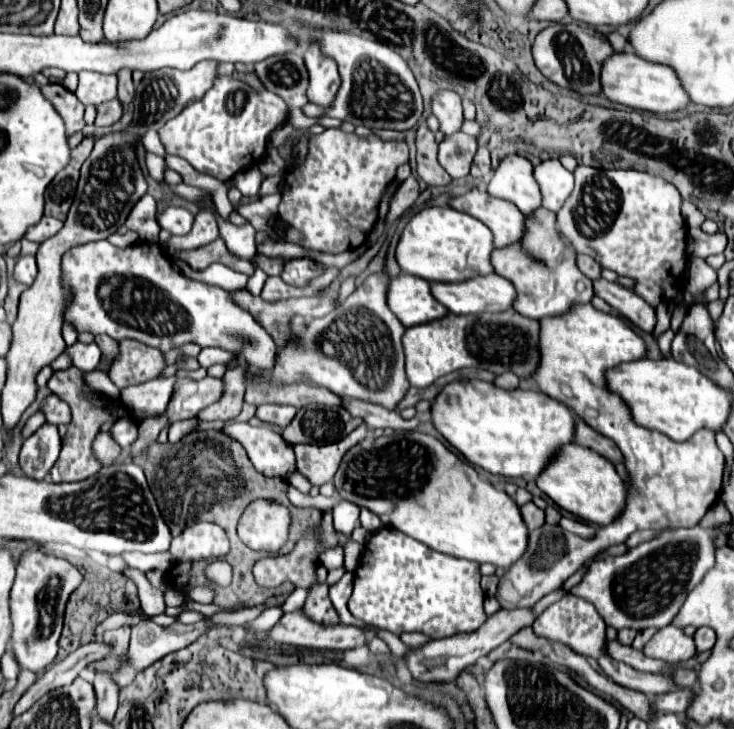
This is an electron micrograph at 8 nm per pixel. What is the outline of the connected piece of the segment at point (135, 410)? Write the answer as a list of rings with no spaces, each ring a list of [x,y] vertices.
[[[172,376],[166,380],[150,380],[150,382],[138,384],[138,386],[128,386],[122,390],[120,400],[126,404],[126,408],[136,418],[162,414],[172,396],[174,382],[176,382],[176,378]]]

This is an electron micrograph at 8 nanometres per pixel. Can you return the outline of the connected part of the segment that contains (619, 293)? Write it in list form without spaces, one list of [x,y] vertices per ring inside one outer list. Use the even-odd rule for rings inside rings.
[[[604,278],[594,280],[594,294],[604,298],[616,312],[620,312],[624,318],[628,318],[634,326],[638,326],[644,332],[652,332],[656,324],[656,314],[650,304],[646,304],[640,296],[636,296],[632,290],[622,288],[616,282],[608,282]]]

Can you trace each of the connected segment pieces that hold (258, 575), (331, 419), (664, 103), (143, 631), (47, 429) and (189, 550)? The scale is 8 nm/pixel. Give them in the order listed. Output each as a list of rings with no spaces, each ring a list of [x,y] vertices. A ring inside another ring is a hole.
[[[324,512],[322,520],[318,524],[318,528],[310,528],[302,540],[296,542],[294,550],[290,554],[284,556],[276,556],[276,558],[260,558],[254,564],[254,578],[262,588],[276,588],[282,582],[290,580],[296,588],[310,588],[316,582],[316,568],[318,568],[318,556],[322,552],[326,552],[328,548],[336,548],[338,546],[338,534],[332,526],[332,512]]]
[[[310,404],[296,412],[294,420],[284,428],[282,438],[286,442],[290,442],[292,446],[296,446],[296,444],[330,444],[330,442],[342,440],[352,430],[356,430],[356,426],[360,426],[360,424],[362,424],[362,420],[352,418],[348,412],[344,412],[344,408],[328,408],[324,404]]]
[[[630,50],[614,52],[608,60],[604,60],[604,68],[600,70],[600,84],[602,84],[602,94],[606,98],[610,98],[612,102],[624,104],[628,108],[634,108],[634,110],[666,114],[666,112],[678,112],[690,102],[688,94],[684,92],[672,68],[648,62]]]
[[[142,620],[142,622],[138,622],[136,626],[132,626],[132,640],[130,640],[130,650],[128,650],[128,664],[126,664],[124,668],[120,668],[120,672],[118,672],[118,674],[120,674],[120,676],[118,676],[118,686],[120,686],[120,688],[122,688],[122,686],[128,686],[140,670],[148,668],[152,662],[160,660],[162,656],[166,656],[166,654],[170,654],[170,652],[176,652],[176,650],[180,650],[180,648],[186,648],[186,646],[192,644],[200,634],[204,634],[206,628],[210,628],[210,626],[212,626],[212,624],[206,622],[206,620],[200,620],[200,622],[190,624],[190,626],[178,624],[178,622],[172,624],[172,626],[158,626],[158,624],[154,624],[152,620]]]
[[[42,424],[22,446],[20,466],[22,474],[42,480],[54,466],[60,454],[60,436],[54,424]]]
[[[198,522],[172,540],[170,554],[178,562],[222,558],[228,554],[226,532],[216,524]]]

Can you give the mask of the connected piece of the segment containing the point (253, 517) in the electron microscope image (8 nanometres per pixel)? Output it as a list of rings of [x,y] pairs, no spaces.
[[[255,500],[242,514],[237,533],[240,540],[252,550],[278,552],[288,540],[290,514],[278,502]]]

